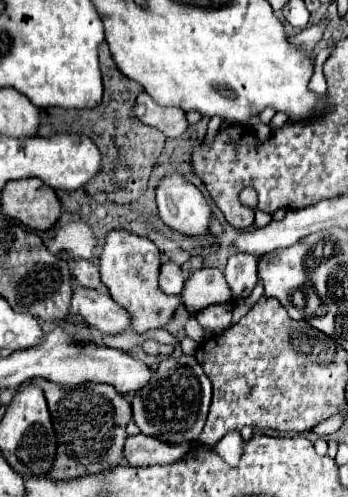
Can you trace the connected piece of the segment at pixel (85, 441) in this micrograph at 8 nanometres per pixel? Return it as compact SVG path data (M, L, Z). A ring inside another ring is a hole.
M31 380L31 384L41 386L45 392L59 442L57 458L49 478L65 480L99 474L103 470L115 468L121 462L121 430L125 430L127 422L131 420L131 406L121 394L117 394L113 386L99 382L61 386L49 380Z

